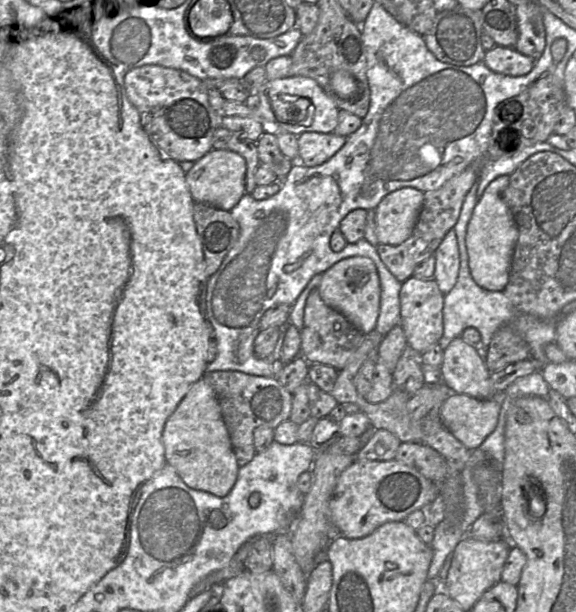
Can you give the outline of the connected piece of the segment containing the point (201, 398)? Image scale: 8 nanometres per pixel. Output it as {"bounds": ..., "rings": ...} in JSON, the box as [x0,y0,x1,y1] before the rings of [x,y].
{"bounds":[162,379,240,497],"rings":[[[205,379],[196,380],[170,414],[162,430],[162,443],[165,449],[166,463],[175,468],[179,477],[188,487],[205,491],[218,497],[227,495],[232,489],[240,466],[232,448],[216,393]]]}

